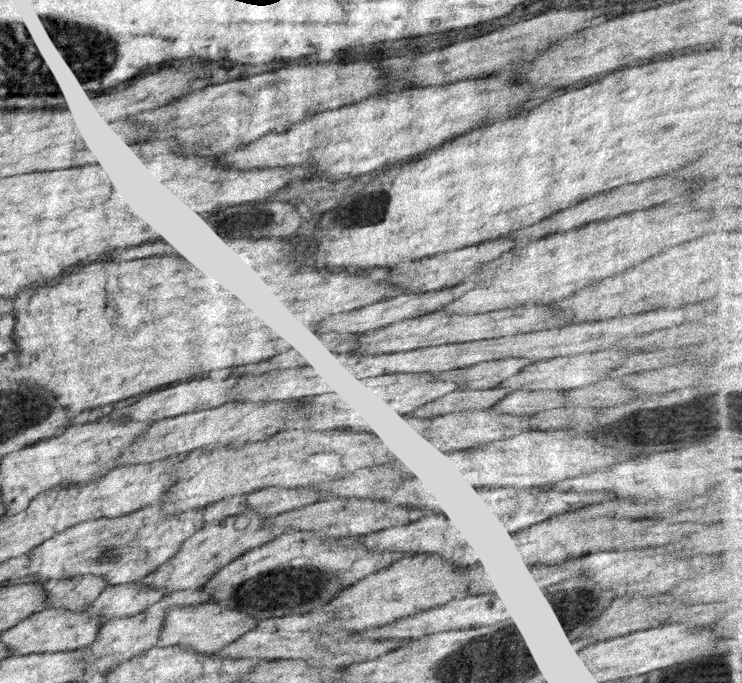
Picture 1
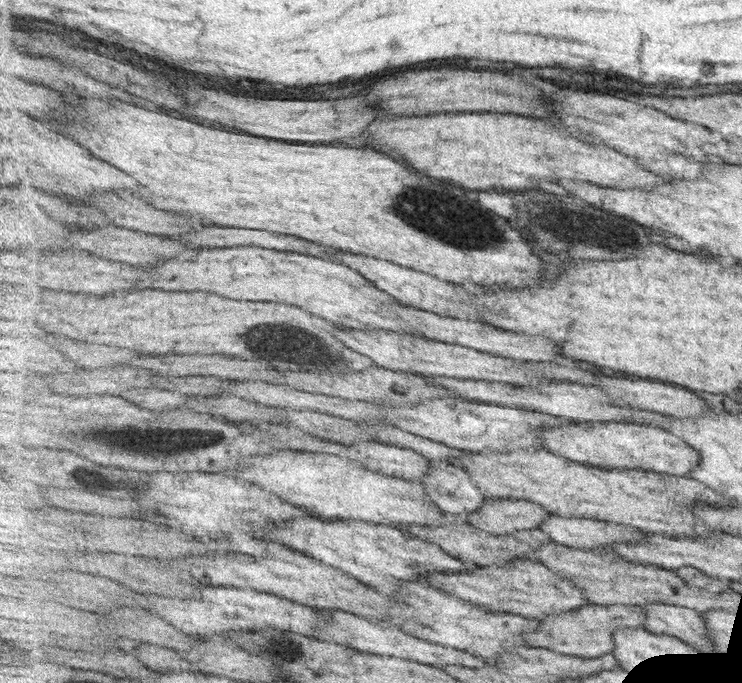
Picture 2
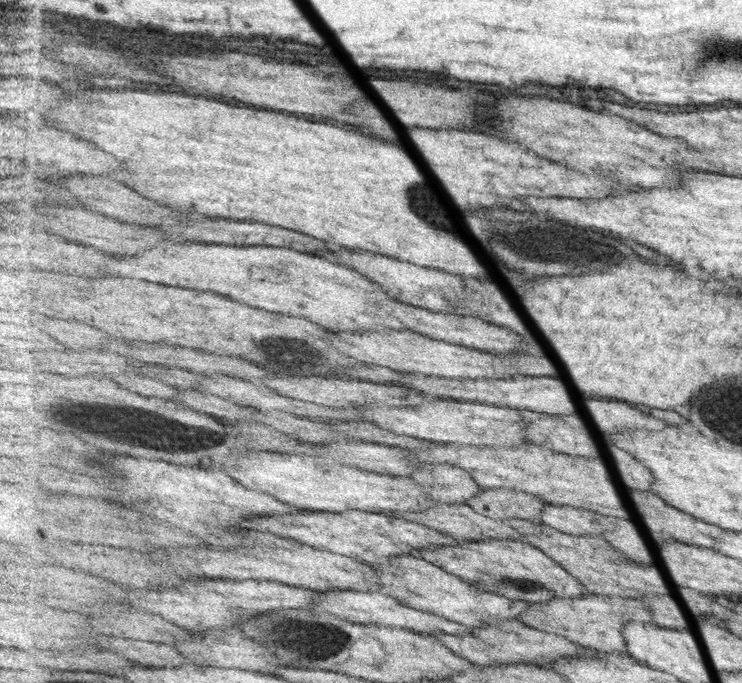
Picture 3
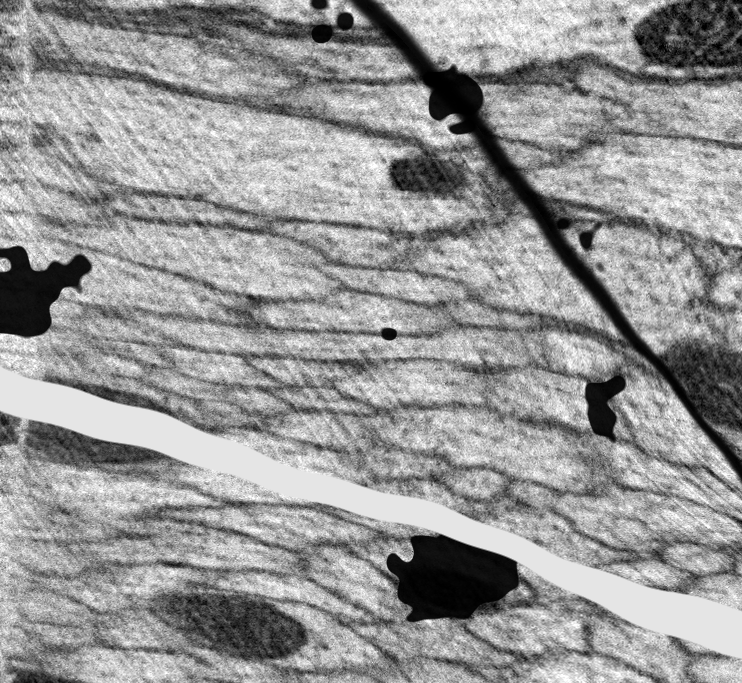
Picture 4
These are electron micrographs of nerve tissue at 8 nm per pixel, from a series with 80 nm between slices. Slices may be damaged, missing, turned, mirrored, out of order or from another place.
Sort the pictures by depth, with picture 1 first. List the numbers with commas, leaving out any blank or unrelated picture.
1, 4, 3, 2

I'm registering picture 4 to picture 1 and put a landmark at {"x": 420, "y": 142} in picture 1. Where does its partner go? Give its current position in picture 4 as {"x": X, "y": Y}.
{"x": 360, "y": 122}

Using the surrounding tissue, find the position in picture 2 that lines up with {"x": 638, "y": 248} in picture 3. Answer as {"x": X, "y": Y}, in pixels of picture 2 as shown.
{"x": 647, "y": 233}

